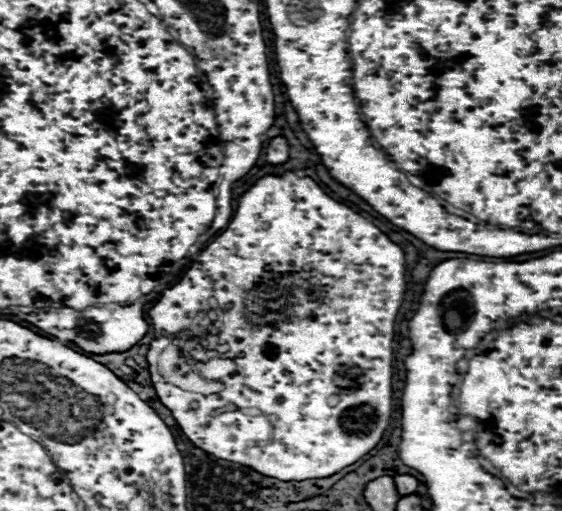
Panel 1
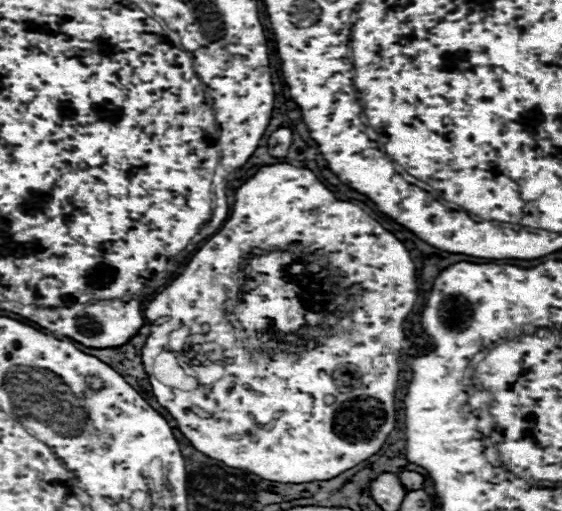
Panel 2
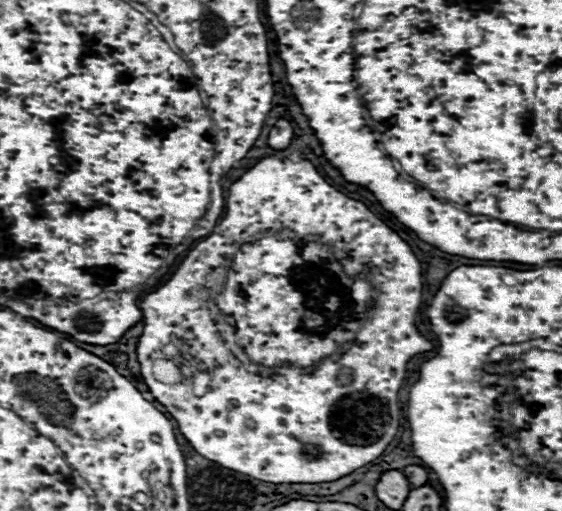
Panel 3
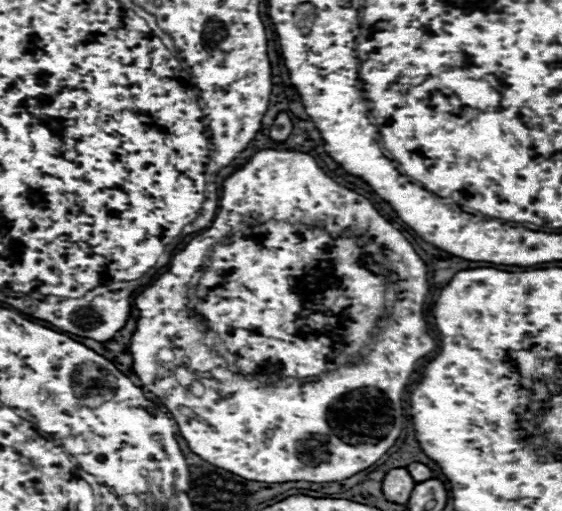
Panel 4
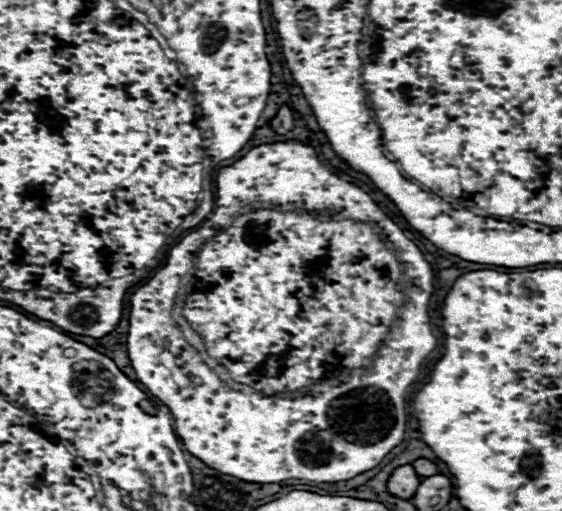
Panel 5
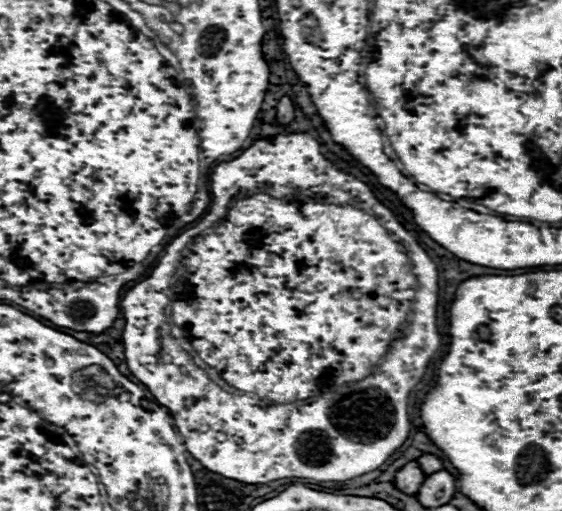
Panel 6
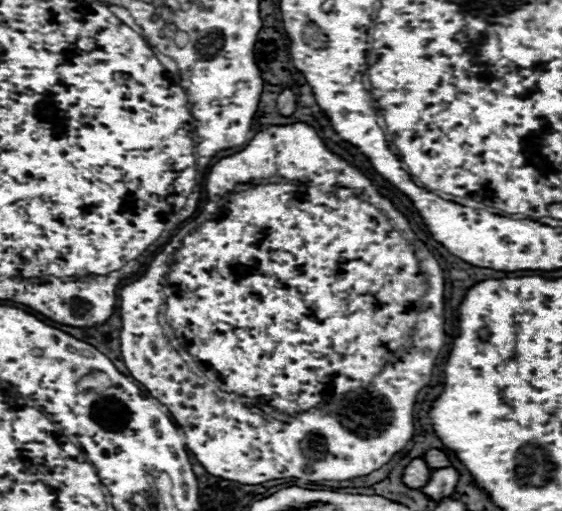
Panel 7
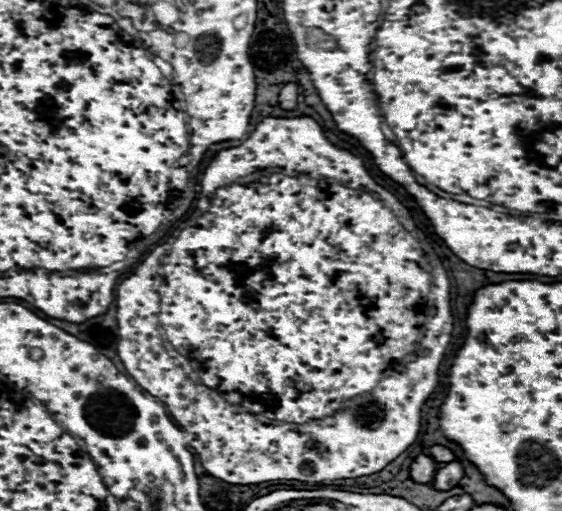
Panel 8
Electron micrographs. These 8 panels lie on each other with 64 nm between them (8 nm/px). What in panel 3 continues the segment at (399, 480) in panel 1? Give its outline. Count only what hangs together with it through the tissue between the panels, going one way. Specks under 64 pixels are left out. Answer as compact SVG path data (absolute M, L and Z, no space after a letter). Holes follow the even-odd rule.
M406 466L406 468L404 468L404 474L410 478L408 482L412 484L412 488L422 486L422 484L428 482L428 472L426 472L422 466Z

